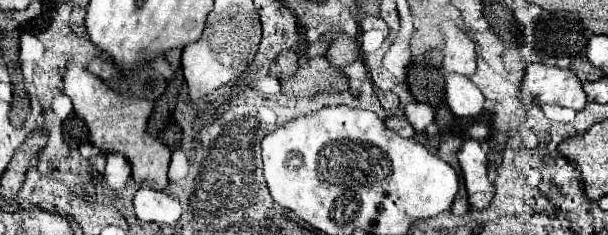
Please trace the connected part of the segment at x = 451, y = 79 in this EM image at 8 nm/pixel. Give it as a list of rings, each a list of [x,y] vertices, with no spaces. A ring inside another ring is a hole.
[[[446,74],[446,102],[456,116],[478,116],[484,108],[484,94],[462,74]]]

